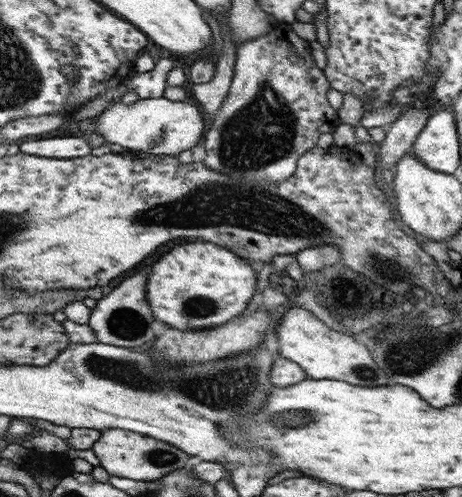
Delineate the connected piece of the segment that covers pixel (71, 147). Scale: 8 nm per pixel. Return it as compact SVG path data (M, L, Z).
M47 137L19 146L21 153L42 158L83 158L91 154L92 149L81 137Z

